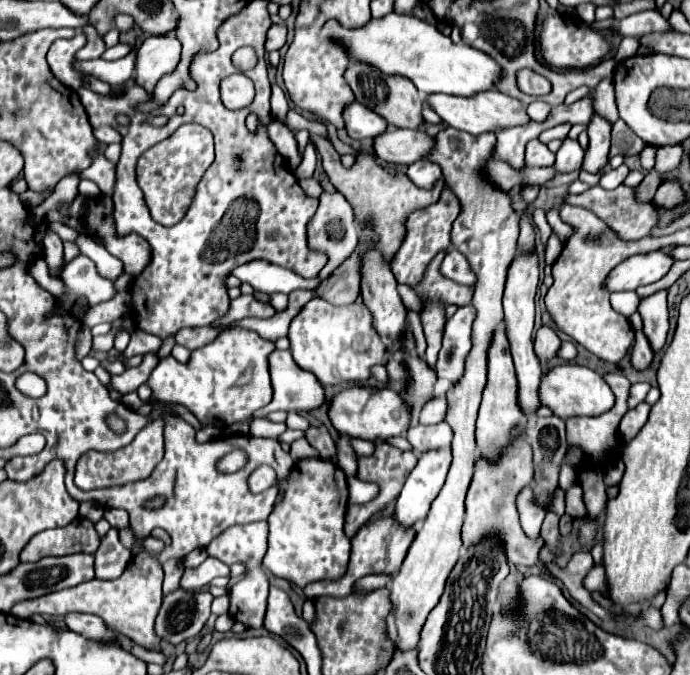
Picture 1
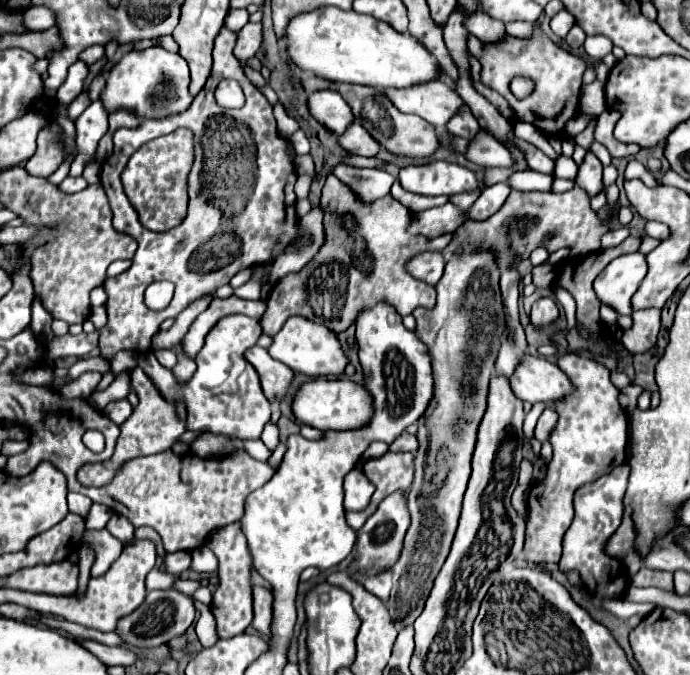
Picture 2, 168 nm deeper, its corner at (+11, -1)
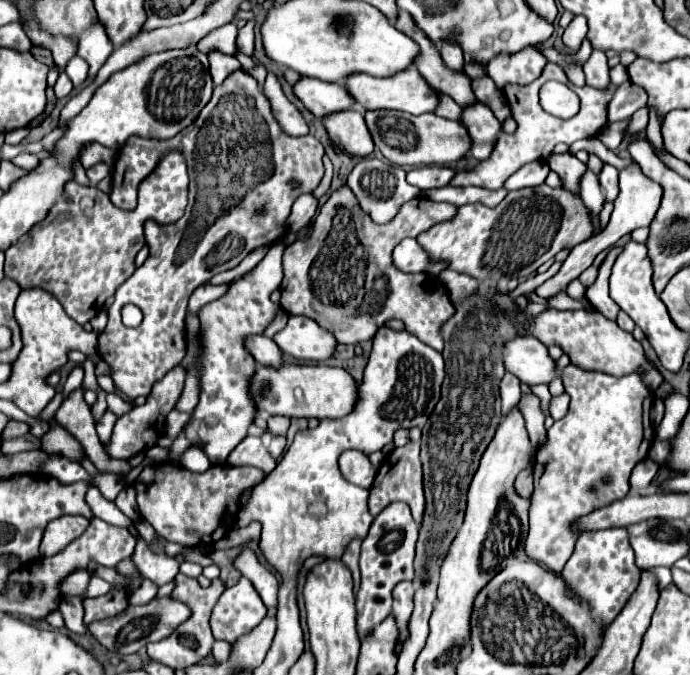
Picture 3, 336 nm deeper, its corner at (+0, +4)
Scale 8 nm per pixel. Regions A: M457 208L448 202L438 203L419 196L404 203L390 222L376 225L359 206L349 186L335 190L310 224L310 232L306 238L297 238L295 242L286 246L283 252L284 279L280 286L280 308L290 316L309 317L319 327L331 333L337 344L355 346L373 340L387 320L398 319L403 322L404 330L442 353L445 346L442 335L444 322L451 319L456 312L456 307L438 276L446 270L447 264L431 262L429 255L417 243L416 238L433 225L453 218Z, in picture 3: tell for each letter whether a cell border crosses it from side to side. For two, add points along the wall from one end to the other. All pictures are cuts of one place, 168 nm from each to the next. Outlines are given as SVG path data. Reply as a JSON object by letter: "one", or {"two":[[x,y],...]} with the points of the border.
{"A":{"two":[[415,238],[406,237],[392,249],[392,262],[405,272],[425,272],[437,276]]}}

